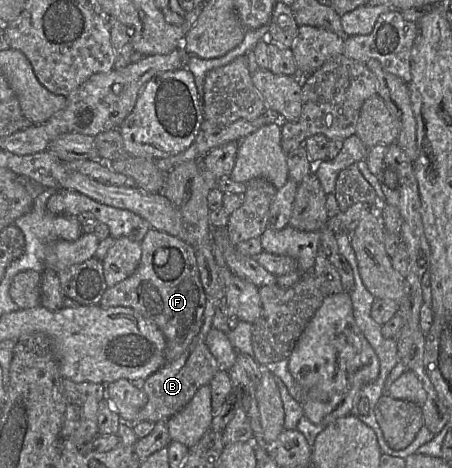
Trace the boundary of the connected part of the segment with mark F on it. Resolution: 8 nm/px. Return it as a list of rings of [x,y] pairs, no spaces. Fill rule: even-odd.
[[[150,228],[141,241],[142,255],[140,263],[134,273],[108,288],[99,303],[102,308],[128,307],[139,313],[149,324],[154,326],[163,336],[165,341],[164,356],[166,363],[178,358],[190,345],[198,334],[206,307],[206,296],[200,282],[199,271],[194,248],[179,238]],[[159,249],[167,249],[171,252],[169,261],[160,268],[154,268],[153,258]]]

